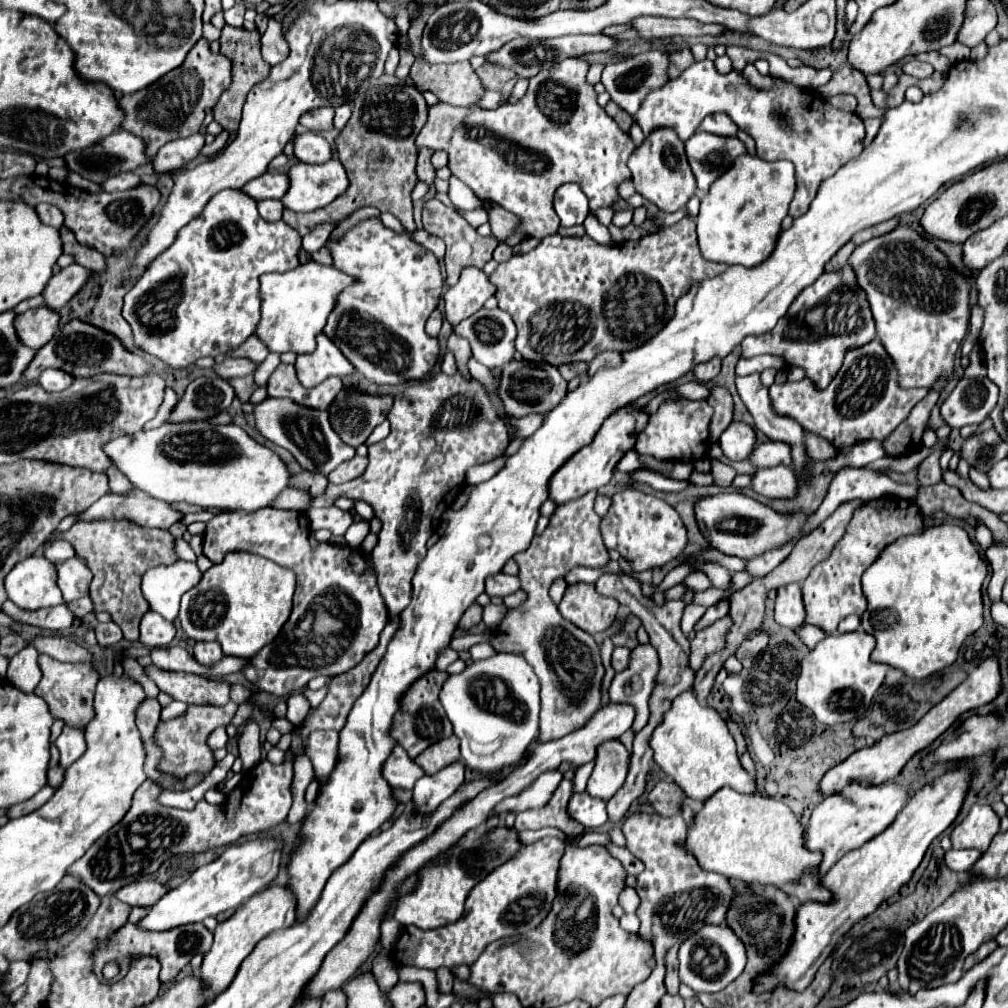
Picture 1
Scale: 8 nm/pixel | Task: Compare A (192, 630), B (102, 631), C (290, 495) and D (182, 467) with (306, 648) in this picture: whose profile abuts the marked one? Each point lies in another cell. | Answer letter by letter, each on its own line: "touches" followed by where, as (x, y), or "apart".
A: touches (281, 566)
B: apart
C: touches (286, 508)
D: touches (251, 511)

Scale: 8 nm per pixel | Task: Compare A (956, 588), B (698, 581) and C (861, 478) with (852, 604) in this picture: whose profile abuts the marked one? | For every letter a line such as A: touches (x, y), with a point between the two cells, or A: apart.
A: touches (875, 560)
B: apart
C: touches (891, 495)

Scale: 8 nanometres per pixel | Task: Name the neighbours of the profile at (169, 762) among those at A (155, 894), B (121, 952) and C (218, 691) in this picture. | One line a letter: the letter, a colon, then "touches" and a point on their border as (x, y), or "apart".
A: apart
B: apart
C: touches (210, 704)

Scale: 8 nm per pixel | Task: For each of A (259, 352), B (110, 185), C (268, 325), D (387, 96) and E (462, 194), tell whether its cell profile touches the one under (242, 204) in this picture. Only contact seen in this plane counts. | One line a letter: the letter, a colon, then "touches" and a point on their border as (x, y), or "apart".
A: touches (238, 344)
B: apart
C: touches (259, 293)
D: touches (292, 227)
E: apart

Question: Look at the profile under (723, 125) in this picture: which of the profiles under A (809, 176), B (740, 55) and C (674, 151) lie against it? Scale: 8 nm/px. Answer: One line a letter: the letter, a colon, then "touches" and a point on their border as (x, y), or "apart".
A: touches (719, 112)
B: apart
C: apart

